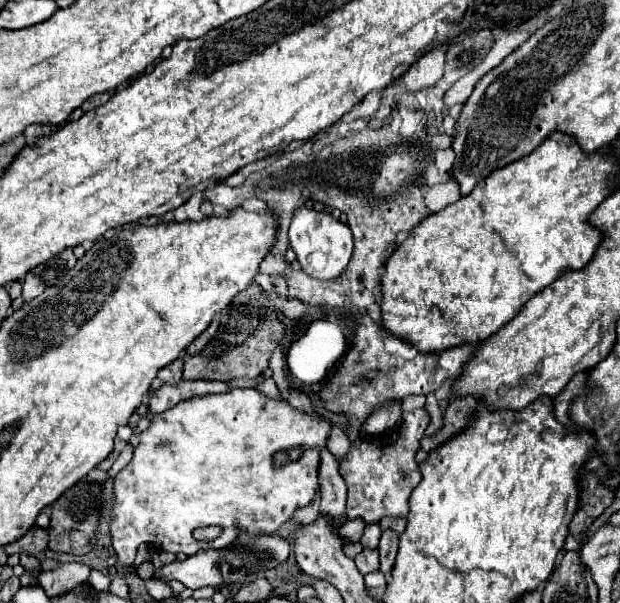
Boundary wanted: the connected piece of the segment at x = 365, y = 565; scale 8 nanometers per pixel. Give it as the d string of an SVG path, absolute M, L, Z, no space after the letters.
M365 548L361 554L355 556L355 564L357 568L361 570L361 574L369 574L373 570L379 570L379 550L371 550L371 548Z

